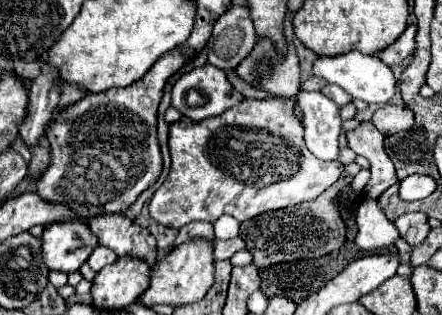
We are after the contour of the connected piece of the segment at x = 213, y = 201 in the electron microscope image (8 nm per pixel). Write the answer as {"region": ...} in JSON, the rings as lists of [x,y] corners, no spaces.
{"region":[[[244,99],[240,105],[216,115],[212,119],[192,121],[180,117],[170,125],[170,155],[172,167],[162,187],[150,199],[150,215],[166,225],[180,229],[192,221],[214,223],[220,215],[232,215],[238,221],[252,219],[272,209],[294,207],[298,203],[318,197],[324,189],[338,181],[344,165],[340,161],[322,161],[312,155],[304,143],[304,127],[294,117],[292,99],[254,101]]]}

